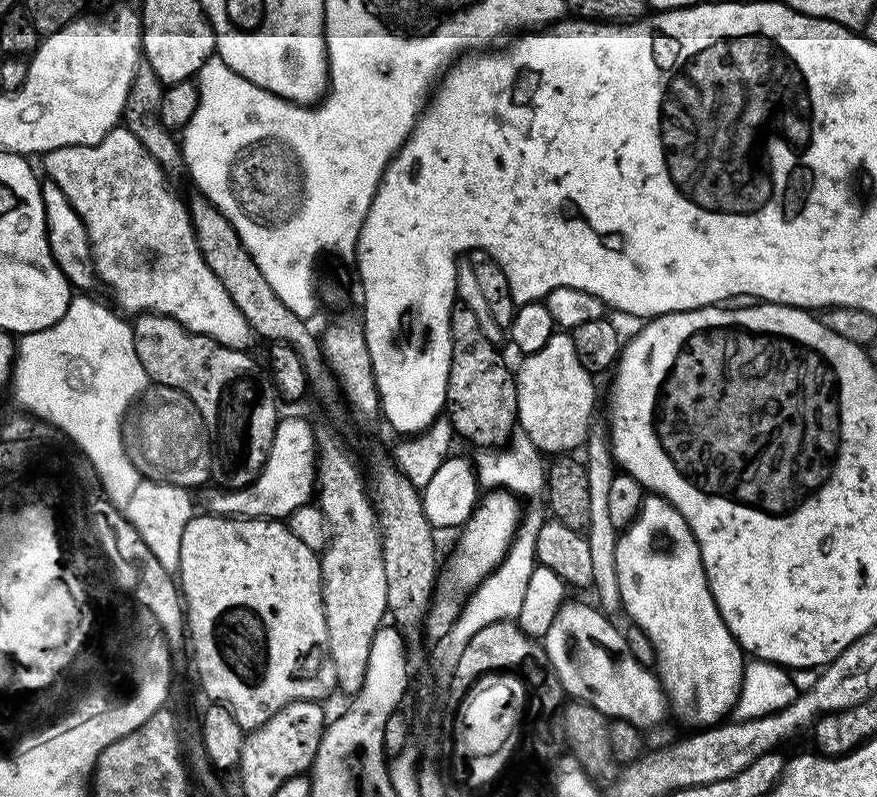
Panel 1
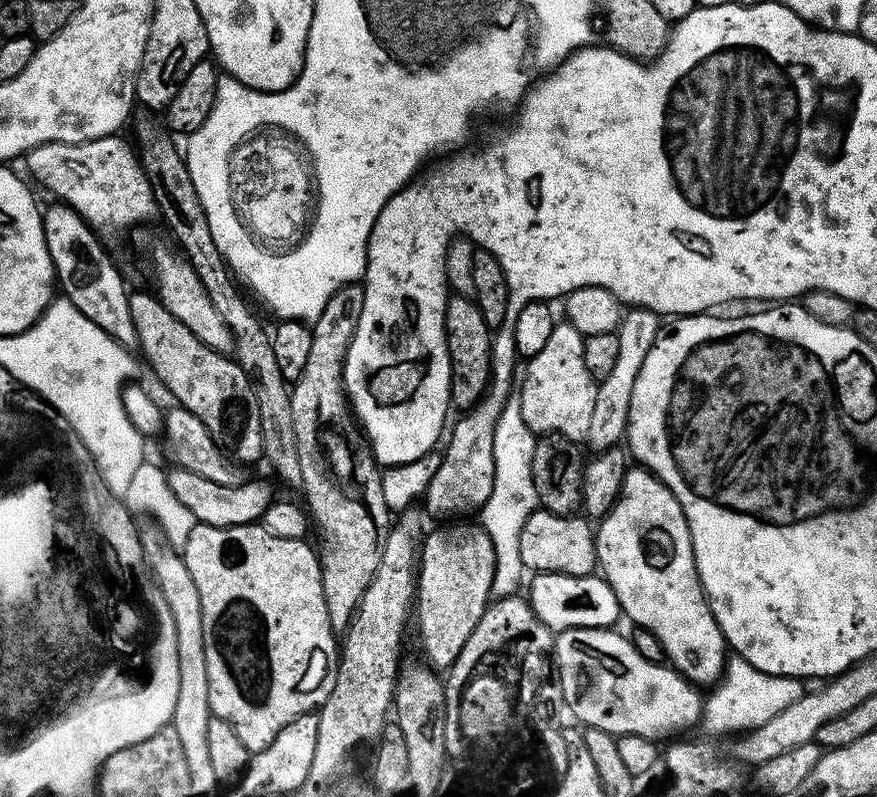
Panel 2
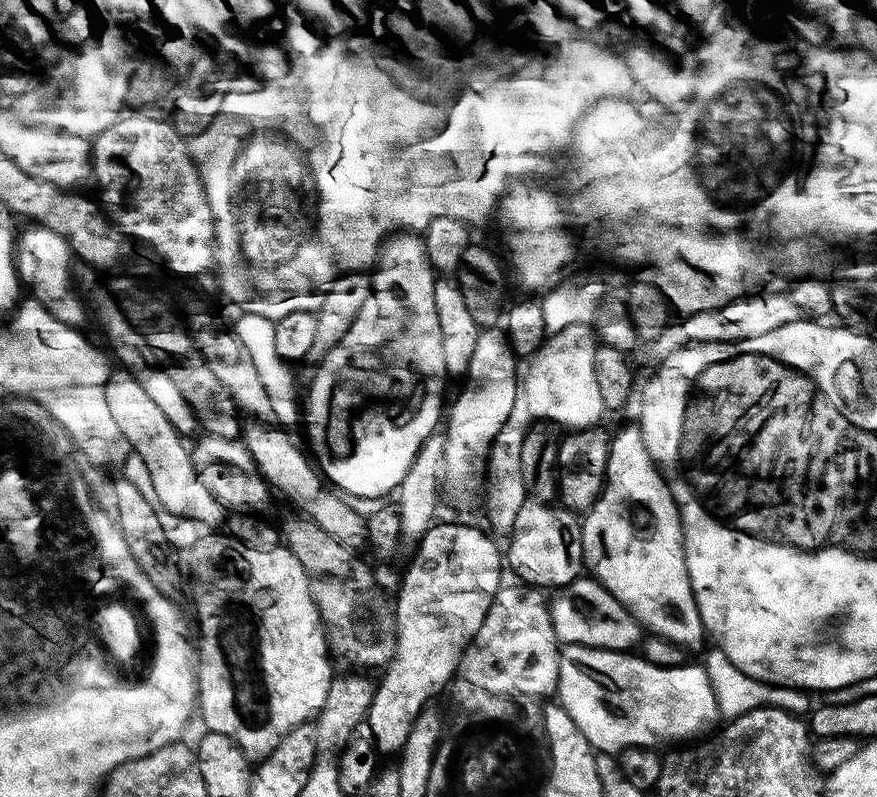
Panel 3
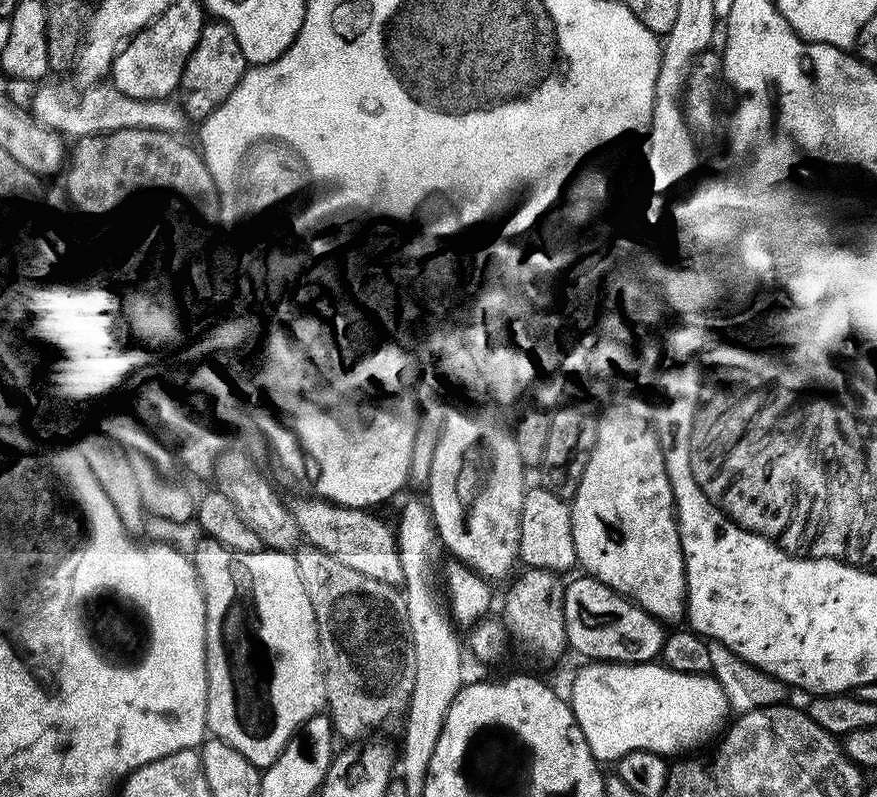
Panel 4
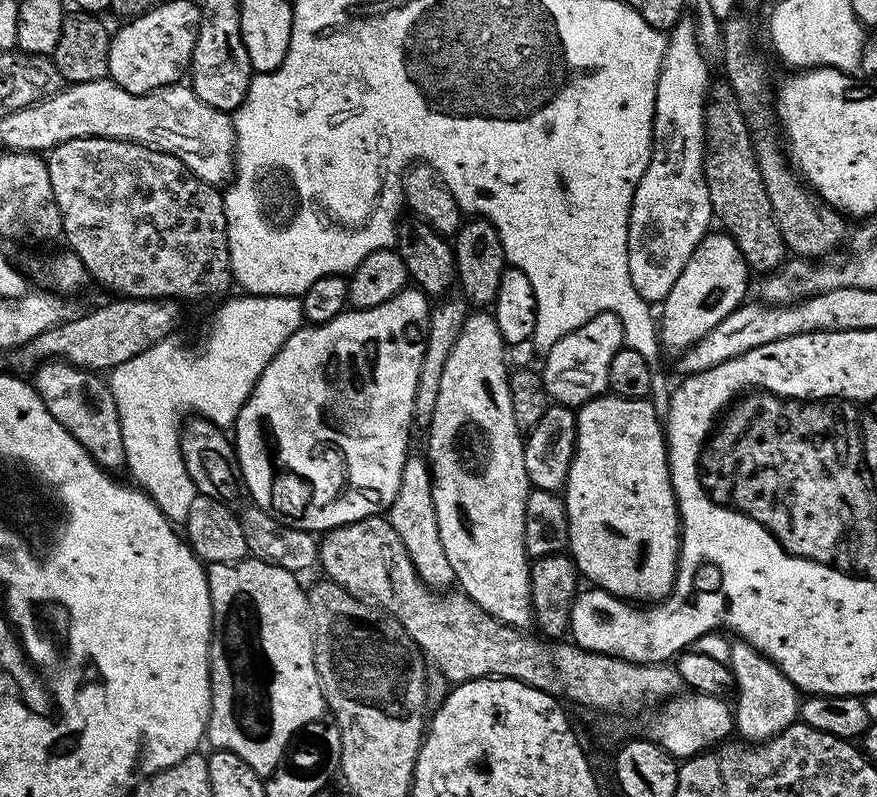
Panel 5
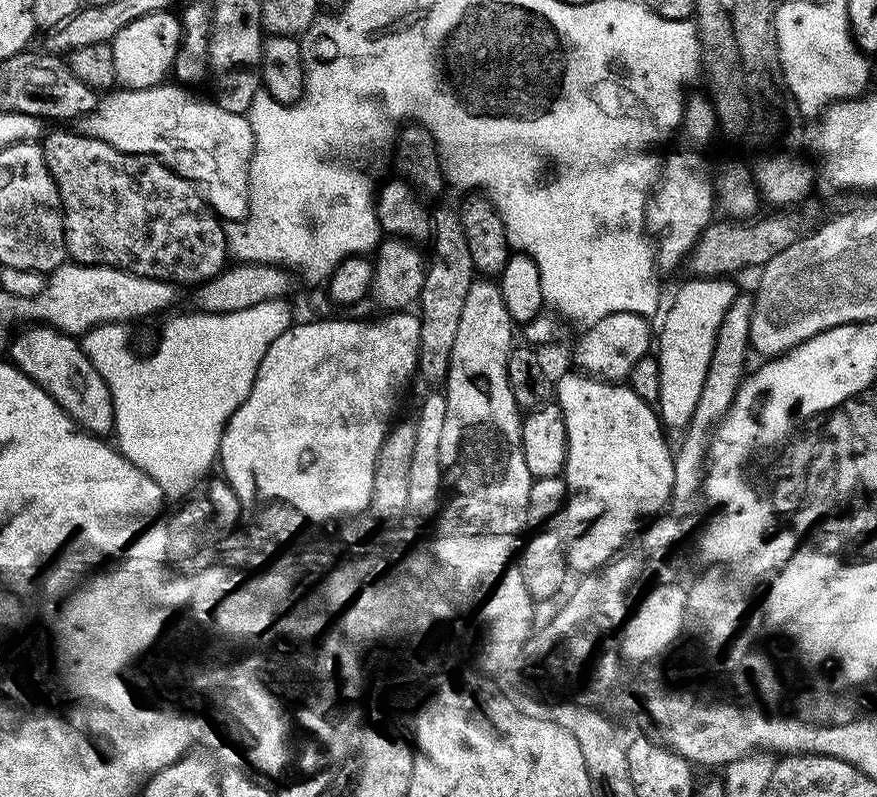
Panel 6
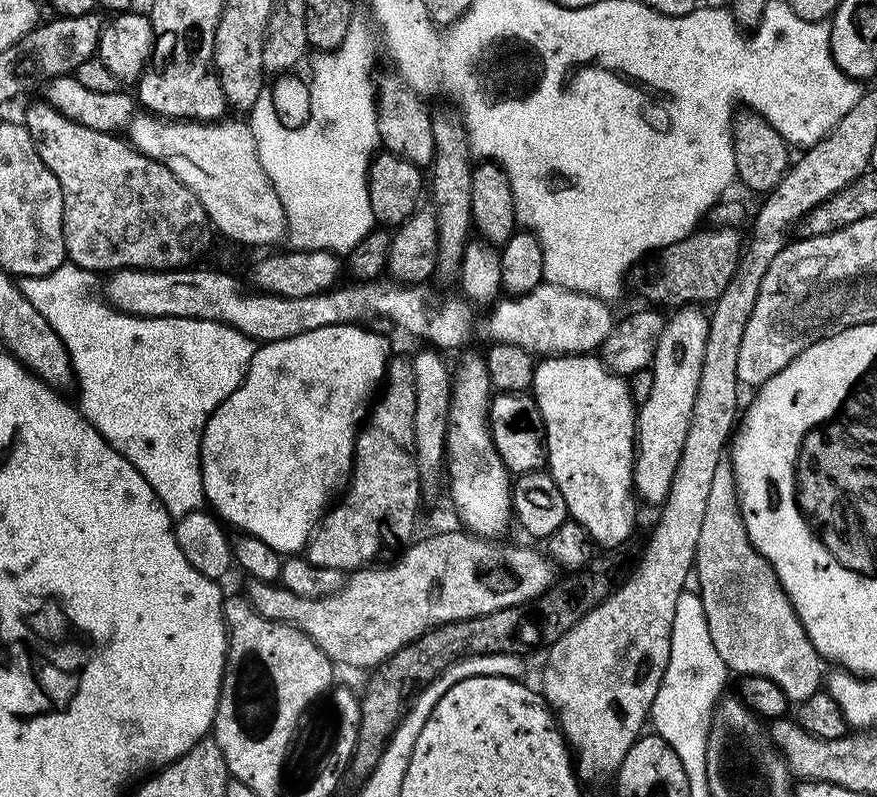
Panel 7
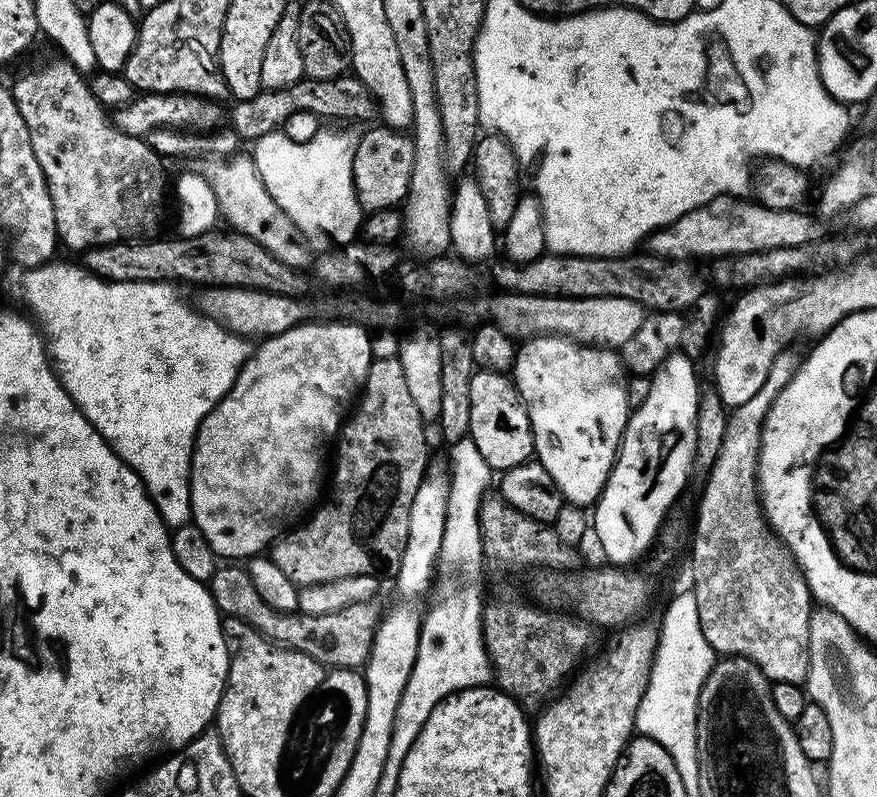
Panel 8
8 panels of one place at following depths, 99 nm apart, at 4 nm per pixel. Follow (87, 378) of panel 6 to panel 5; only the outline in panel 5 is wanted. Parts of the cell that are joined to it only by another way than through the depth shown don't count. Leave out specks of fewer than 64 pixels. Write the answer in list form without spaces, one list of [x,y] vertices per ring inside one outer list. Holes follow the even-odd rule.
[[[46,360],[34,373],[34,387],[42,398],[46,410],[50,410],[54,419],[88,451],[90,458],[94,458],[96,464],[105,470],[123,469],[126,464],[126,446],[122,442],[120,415],[116,409],[111,388],[103,379],[99,380],[96,376],[99,375],[95,371],[87,368],[75,368],[64,360]]]

